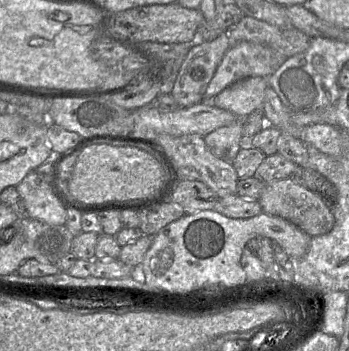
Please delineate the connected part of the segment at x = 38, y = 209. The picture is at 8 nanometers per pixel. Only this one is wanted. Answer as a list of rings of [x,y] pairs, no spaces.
[[[30,171],[16,189],[24,201],[26,216],[49,225],[65,225],[67,210],[54,195],[47,176]]]

